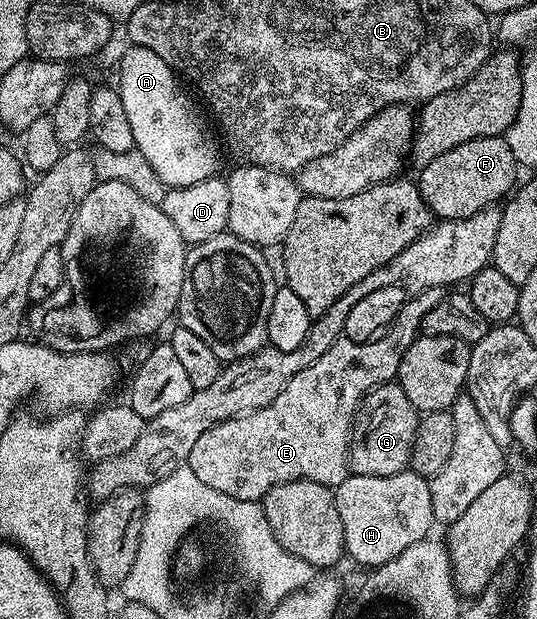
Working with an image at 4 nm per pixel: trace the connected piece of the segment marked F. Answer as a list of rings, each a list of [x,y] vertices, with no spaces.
[[[483,136],[435,156],[431,164],[420,167],[421,178],[416,184],[429,211],[438,219],[448,220],[475,216],[483,208],[497,206],[518,185],[517,173],[519,167],[505,137]]]

